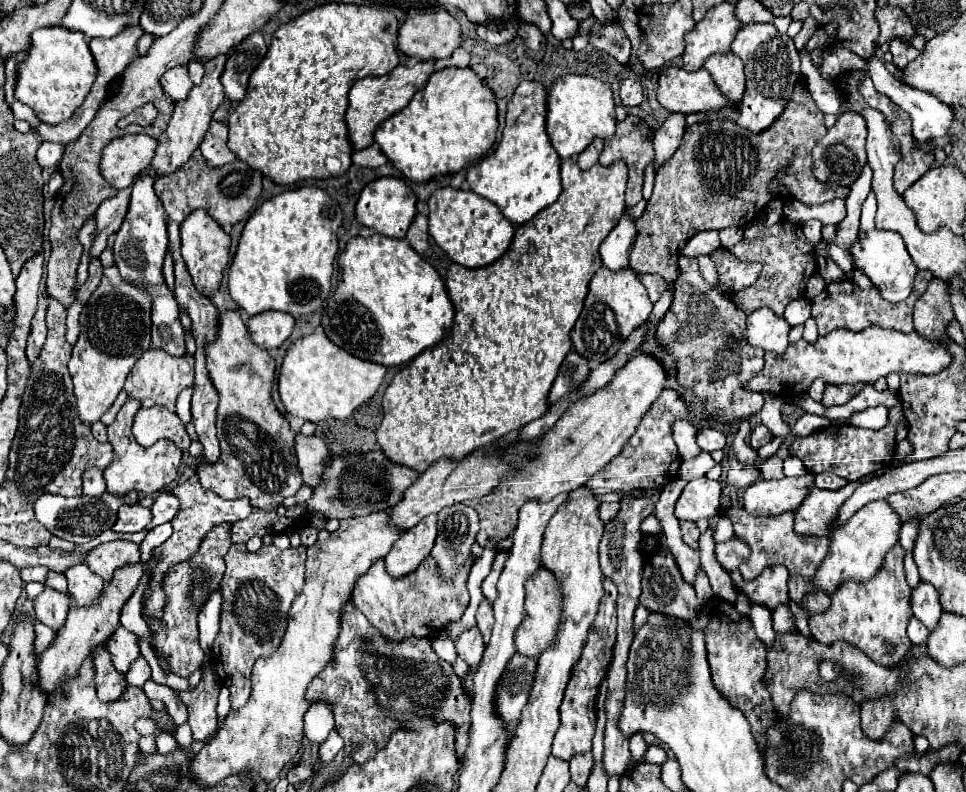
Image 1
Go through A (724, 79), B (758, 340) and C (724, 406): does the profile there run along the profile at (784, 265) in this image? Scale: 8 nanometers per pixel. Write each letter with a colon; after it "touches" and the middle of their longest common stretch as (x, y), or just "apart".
A: apart
B: touches (766, 307)
C: touches (745, 287)

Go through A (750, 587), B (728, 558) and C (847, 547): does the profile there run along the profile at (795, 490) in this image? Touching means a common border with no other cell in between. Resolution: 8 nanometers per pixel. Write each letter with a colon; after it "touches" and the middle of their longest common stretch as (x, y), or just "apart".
A: apart
B: apart
C: apart

